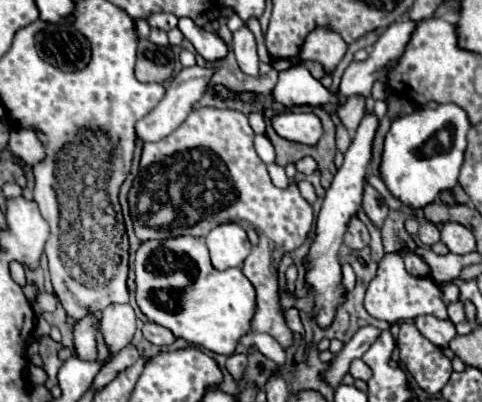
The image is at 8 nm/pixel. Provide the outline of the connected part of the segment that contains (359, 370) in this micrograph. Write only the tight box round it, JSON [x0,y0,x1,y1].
[350,360,372,382]

